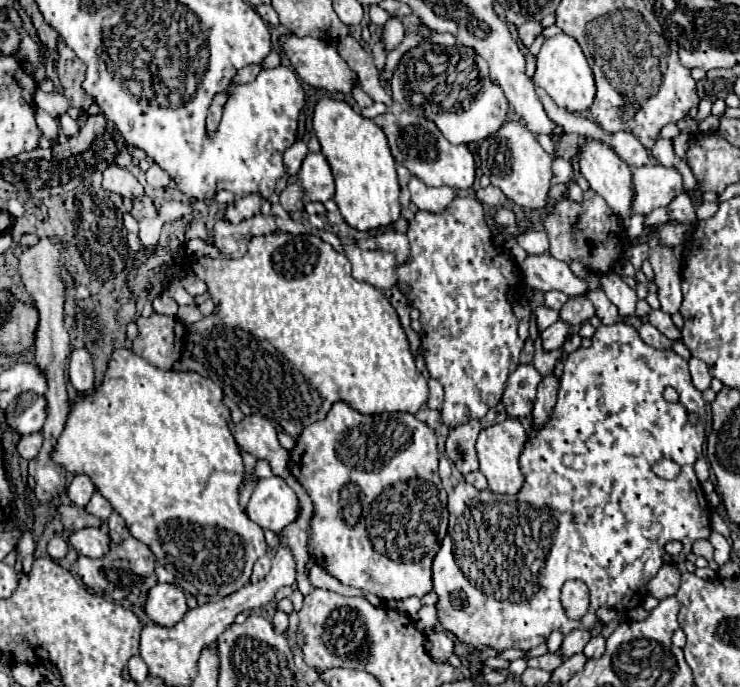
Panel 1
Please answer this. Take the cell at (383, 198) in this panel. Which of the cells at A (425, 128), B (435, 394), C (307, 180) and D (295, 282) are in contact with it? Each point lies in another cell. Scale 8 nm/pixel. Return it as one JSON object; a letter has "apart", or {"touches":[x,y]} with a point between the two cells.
{"A":{"touches":[386,139]},"B":"apart","C":{"touches":[331,172]},"D":"apart"}

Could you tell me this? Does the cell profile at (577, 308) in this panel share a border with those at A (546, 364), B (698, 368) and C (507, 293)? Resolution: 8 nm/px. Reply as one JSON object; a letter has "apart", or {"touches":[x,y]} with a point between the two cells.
{"A":"apart","B":"apart","C":"apart"}

